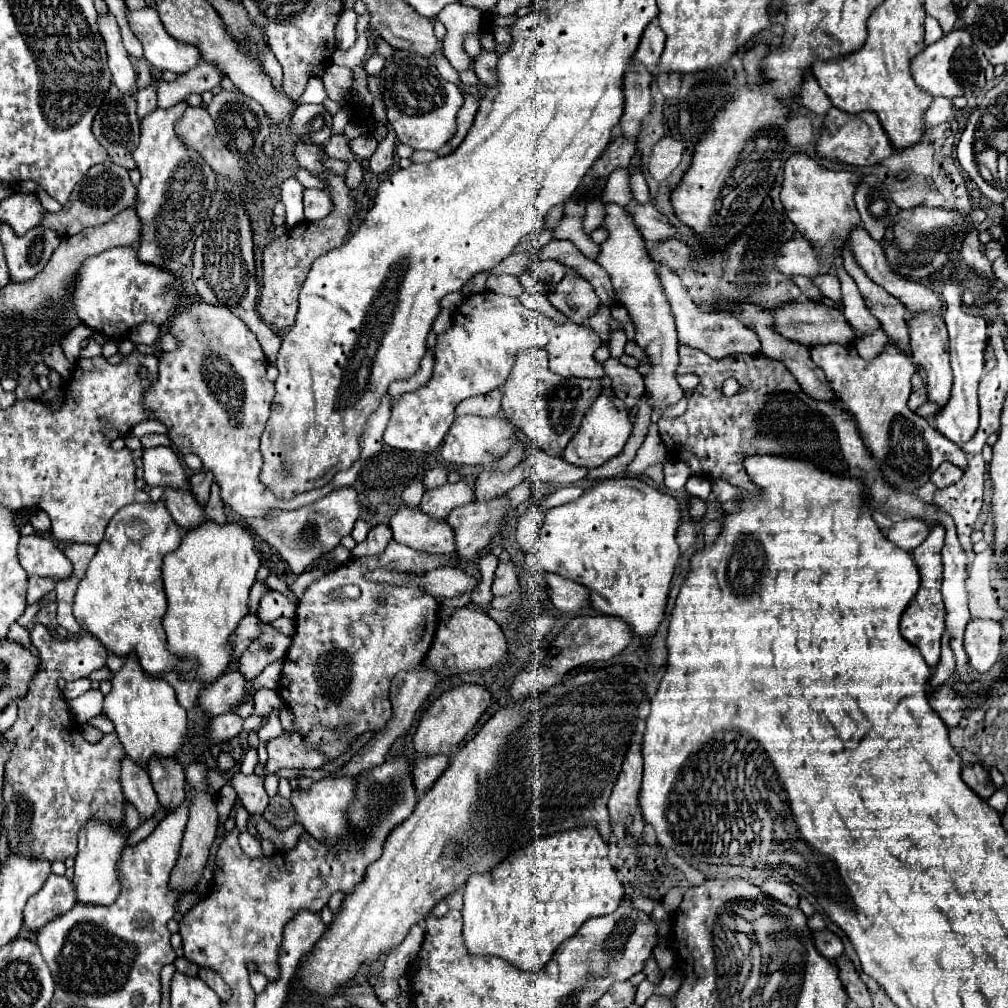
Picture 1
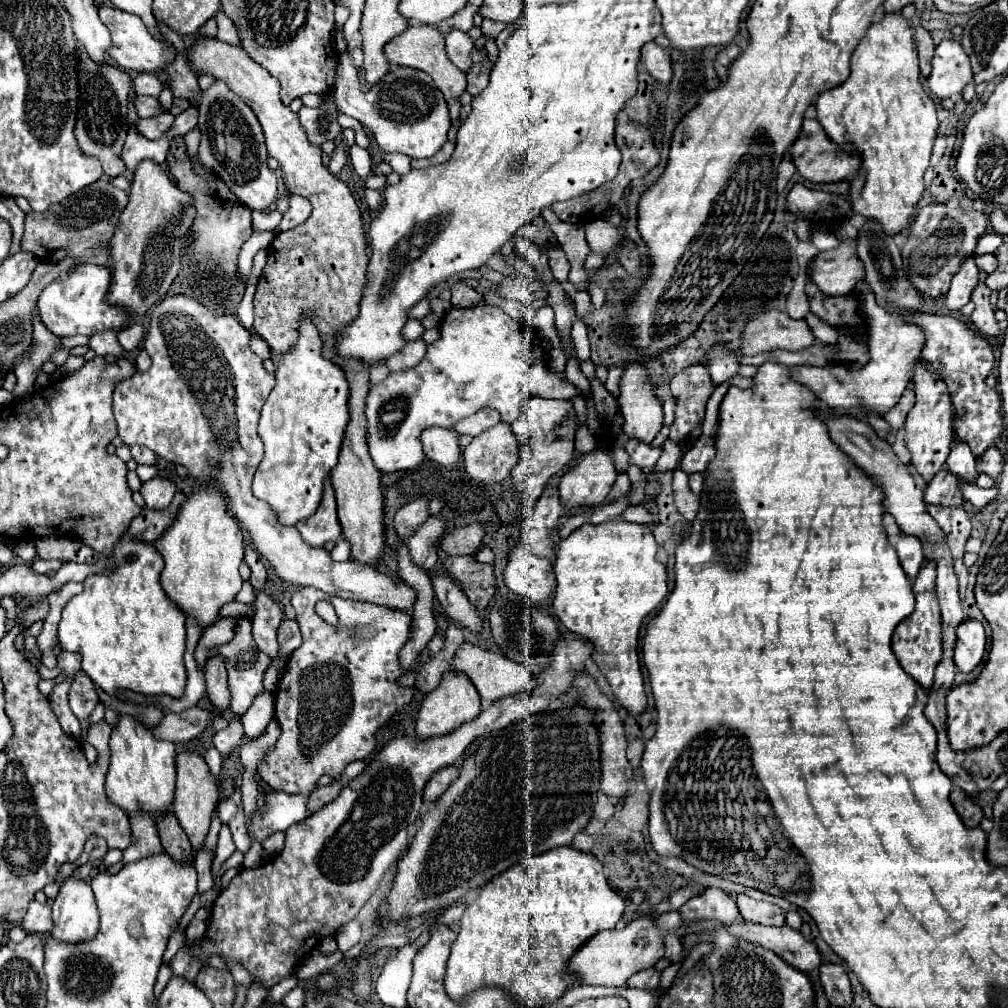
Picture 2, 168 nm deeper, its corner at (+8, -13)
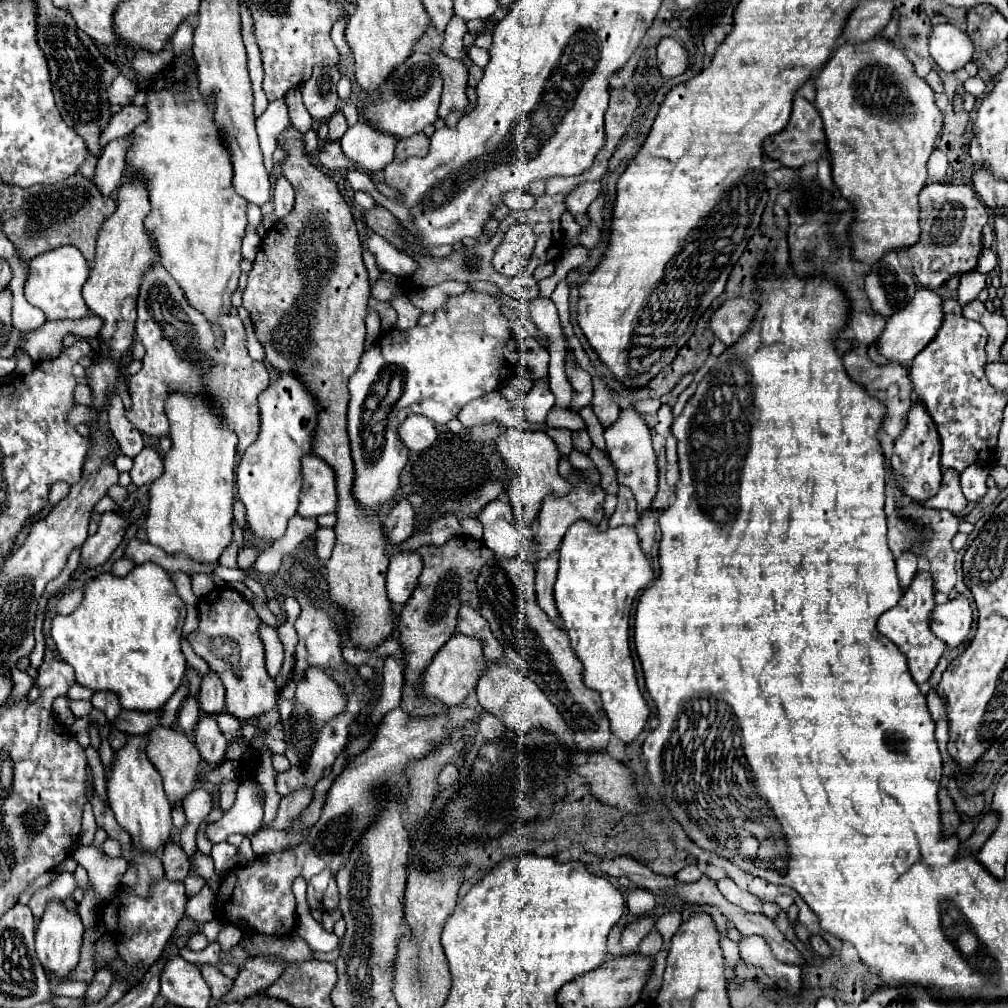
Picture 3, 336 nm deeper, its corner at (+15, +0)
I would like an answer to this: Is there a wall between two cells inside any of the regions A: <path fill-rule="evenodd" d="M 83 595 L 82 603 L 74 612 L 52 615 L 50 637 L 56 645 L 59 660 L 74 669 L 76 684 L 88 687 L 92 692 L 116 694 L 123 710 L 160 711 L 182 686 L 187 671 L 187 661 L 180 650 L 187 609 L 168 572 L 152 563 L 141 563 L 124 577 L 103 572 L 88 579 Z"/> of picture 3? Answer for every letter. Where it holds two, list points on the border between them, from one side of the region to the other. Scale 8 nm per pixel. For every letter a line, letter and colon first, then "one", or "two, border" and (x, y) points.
A: one

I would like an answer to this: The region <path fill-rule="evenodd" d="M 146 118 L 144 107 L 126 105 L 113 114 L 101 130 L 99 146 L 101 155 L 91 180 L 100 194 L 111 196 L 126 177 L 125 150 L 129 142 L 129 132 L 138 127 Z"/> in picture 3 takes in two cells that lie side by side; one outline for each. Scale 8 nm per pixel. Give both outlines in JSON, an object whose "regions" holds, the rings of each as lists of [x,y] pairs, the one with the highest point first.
{"regions":[[[[126,105],[120,111],[113,114],[110,120],[105,124],[105,129],[101,130],[99,138],[100,149],[108,146],[108,143],[118,138],[129,136],[133,128],[138,127],[146,118],[144,107]]],[[[129,136],[118,138],[108,143],[97,156],[97,164],[91,180],[96,184],[100,194],[111,196],[126,177],[125,150]]]]}

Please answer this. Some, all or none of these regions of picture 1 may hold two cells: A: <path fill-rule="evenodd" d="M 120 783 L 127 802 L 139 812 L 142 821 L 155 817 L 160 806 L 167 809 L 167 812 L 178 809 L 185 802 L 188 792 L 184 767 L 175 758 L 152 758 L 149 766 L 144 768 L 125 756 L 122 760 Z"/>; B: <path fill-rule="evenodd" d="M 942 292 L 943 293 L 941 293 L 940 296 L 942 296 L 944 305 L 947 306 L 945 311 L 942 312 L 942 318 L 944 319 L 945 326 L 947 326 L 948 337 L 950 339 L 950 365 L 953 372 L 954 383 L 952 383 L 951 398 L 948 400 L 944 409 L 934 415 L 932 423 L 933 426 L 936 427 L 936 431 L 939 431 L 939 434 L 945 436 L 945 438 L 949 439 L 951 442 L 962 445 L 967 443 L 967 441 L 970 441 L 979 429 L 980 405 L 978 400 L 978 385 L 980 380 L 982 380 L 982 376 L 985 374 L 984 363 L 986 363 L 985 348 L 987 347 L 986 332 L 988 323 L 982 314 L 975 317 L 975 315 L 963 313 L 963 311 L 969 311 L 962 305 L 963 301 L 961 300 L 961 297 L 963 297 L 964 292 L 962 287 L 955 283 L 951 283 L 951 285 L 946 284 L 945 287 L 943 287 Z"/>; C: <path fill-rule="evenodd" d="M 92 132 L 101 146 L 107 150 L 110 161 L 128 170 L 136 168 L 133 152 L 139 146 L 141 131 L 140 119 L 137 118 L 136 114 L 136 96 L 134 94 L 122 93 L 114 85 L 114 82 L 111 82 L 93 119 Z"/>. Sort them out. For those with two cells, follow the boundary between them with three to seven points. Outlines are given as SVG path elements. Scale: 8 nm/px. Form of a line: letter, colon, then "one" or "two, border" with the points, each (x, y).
A: two, border (146, 768), (145, 770), (160, 805)
B: one
C: one

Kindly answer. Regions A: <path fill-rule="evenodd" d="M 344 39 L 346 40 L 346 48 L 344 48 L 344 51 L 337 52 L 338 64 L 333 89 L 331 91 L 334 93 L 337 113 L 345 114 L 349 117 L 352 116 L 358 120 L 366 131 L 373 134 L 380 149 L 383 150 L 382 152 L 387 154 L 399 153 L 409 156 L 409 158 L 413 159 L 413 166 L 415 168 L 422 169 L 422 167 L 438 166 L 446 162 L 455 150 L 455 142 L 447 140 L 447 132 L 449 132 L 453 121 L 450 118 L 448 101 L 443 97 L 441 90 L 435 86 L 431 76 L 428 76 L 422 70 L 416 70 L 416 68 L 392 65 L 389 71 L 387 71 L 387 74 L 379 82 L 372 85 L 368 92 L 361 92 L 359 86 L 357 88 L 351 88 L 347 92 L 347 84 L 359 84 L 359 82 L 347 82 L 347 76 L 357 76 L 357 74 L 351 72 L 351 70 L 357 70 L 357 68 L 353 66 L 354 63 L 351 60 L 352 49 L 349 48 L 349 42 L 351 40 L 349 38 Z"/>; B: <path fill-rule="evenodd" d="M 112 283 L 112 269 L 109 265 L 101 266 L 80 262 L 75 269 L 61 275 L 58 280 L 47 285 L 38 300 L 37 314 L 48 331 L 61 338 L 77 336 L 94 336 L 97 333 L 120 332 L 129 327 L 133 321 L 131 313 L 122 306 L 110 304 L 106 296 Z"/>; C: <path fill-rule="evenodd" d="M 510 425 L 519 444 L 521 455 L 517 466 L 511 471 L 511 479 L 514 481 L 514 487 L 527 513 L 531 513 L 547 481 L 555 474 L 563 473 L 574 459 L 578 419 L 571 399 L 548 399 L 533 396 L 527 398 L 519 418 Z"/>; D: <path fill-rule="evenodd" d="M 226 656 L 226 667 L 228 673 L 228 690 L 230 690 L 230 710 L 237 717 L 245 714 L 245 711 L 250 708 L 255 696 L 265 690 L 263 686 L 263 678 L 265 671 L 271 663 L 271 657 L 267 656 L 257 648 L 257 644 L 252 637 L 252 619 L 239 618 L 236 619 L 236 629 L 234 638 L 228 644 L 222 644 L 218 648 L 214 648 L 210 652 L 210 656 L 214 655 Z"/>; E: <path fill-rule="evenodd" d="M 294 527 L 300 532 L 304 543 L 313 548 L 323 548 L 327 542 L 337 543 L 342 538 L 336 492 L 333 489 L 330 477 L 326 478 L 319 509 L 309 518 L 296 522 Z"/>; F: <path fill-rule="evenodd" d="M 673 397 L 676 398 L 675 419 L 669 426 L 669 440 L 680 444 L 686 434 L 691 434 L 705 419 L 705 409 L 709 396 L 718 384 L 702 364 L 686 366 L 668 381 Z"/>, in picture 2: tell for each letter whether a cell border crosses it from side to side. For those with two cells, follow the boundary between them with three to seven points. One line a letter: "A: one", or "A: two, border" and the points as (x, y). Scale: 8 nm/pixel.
A: two, border (447, 140), (431, 157), (413, 160)
B: one
C: one
D: one
E: one
F: one

